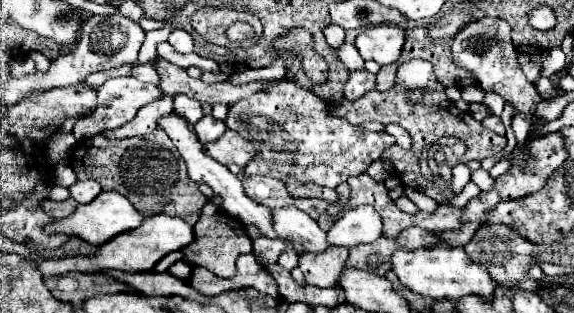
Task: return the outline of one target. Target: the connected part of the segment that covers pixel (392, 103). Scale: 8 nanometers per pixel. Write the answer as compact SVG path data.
M420 59L408 60L408 62L400 64L400 74L403 74L403 83L412 83L409 90L426 90L426 98L424 98L426 102L422 102L422 104L408 102L406 96L404 96L406 90L402 86L396 86L396 88L388 90L388 92L378 92L378 90L368 92L364 98L356 100L356 102L348 101L345 98L330 102L329 113L333 116L345 118L351 124L360 124L360 122L366 122L366 120L376 120L380 124L398 124L404 130L408 130L408 134L412 136L412 150L410 152L398 154L398 150L392 150L392 152L386 150L386 154L382 154L384 160L388 160L394 166L396 176L404 182L404 186L410 186L410 188L414 188L418 192L426 190L428 180L420 174L420 168L418 168L420 160L418 158L420 158L422 150L426 150L428 146L436 144L444 136L454 136L454 138L458 138L458 140L462 140L466 144L466 162L490 158L490 156L494 156L494 154L498 154L498 152L502 152L506 148L506 138L504 136L498 136L498 134L486 130L468 112L462 112L462 110L456 108L456 104L446 96L444 86L440 82L436 82L431 63Z

